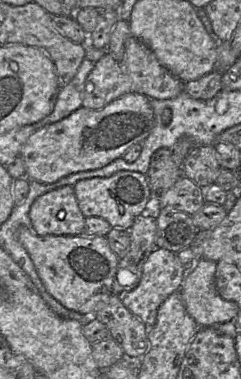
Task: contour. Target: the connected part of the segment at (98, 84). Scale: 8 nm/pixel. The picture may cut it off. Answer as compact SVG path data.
M130 36L124 44L124 57L117 61L106 52L94 64L94 68L85 80L82 88L82 106L88 109L100 110L113 100L128 94L139 93L149 99L173 99L184 91L184 82L162 66L154 52L141 40Z

